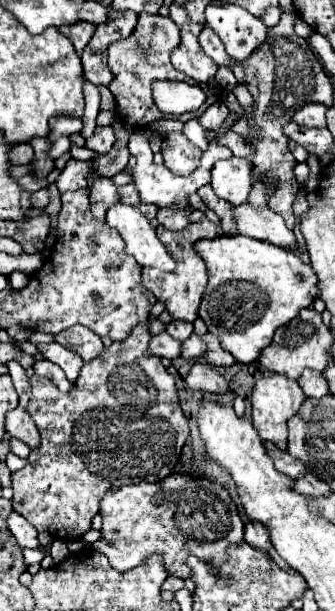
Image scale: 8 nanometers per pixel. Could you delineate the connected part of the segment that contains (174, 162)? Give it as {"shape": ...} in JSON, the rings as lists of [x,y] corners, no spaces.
{"shape":[[[169,131],[161,141],[161,155],[165,167],[177,175],[189,175],[197,169],[201,149],[195,147],[181,131]]]}

